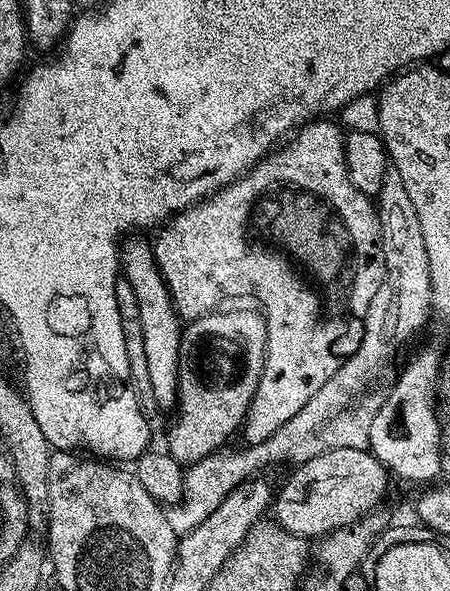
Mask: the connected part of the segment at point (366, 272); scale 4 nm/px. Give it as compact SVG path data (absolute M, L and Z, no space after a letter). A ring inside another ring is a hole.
M331 119L307 122L290 140L262 157L252 169L242 177L238 177L233 184L219 189L202 201L196 201L188 209L180 209L154 234L156 237L153 237L157 267L169 287L175 310L179 312L180 318L194 319L204 317L206 313L214 313L222 306L219 304L226 297L256 297L259 300L258 308L263 318L267 320L267 350L263 360L263 374L259 376L259 386L251 399L247 416L241 426L241 437L244 437L247 445L260 445L262 441L272 437L282 425L289 423L289 419L293 419L293 415L297 415L297 411L301 411L301 407L305 407L305 403L309 403L309 399L313 399L313 395L317 395L317 391L321 391L321 387L325 387L325 383L329 383L329 379L333 379L337 370L355 354L363 338L363 323L373 303L373 295L377 295L384 277L388 276L388 260L384 256L385 242L383 228L379 222L379 210L372 198L357 191L357 187L353 187L349 179L349 171L345 167L345 147L343 146L345 133L338 124L336 125L331 122Z

